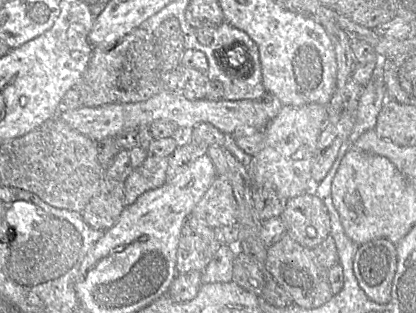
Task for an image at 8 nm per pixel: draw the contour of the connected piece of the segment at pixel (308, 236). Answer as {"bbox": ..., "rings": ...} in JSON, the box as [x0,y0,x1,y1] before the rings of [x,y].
{"bbox":[281,190,330,250],"rings":[[[313,190],[286,200],[281,218],[287,234],[305,248],[313,250],[330,236],[328,210]]]}

